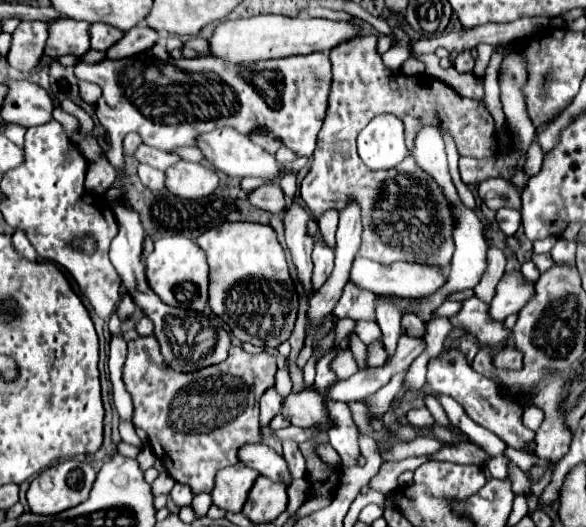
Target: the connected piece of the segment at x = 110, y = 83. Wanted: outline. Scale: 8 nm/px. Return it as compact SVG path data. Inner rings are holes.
M155 44L151 50L125 60L103 60L99 64L81 62L75 66L75 76L79 80L95 82L103 90L101 98L95 102L95 114L101 126L107 130L107 136L111 138L111 150L107 152L107 160L121 174L125 172L121 142L129 132L137 132L147 146L171 152L181 146L197 146L197 136L213 128L231 126L241 134L251 134L261 128L273 128L273 134L287 148L291 148L299 156L311 156L315 150L317 132L321 130L327 112L327 96L331 88L331 60L329 54L315 52L307 56L261 60L253 64L233 64L213 54L195 58L171 58L163 44Z

